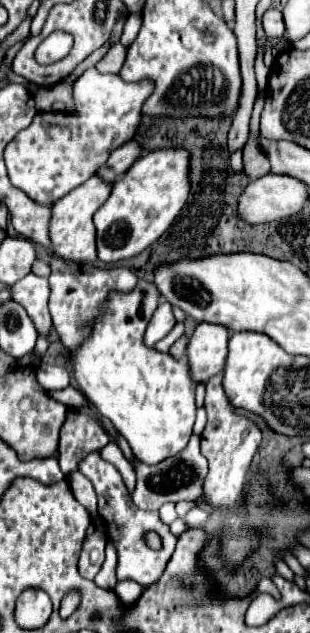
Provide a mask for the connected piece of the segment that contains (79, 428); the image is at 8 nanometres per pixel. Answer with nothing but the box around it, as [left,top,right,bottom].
[58,408,110,476]

